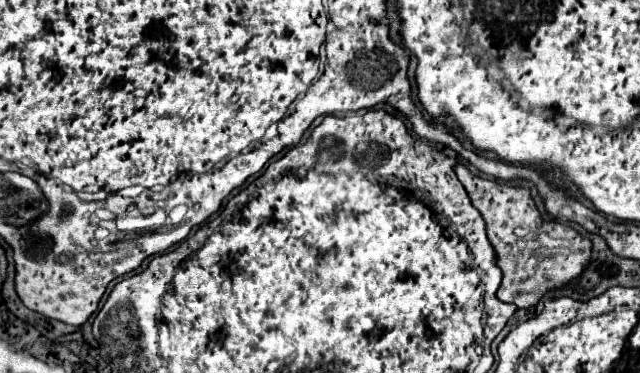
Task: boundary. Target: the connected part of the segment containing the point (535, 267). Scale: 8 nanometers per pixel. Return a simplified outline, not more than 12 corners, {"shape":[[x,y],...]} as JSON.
{"shape":[[456,174],[486,222],[502,302],[528,308],[580,276],[590,240],[530,190]]}

